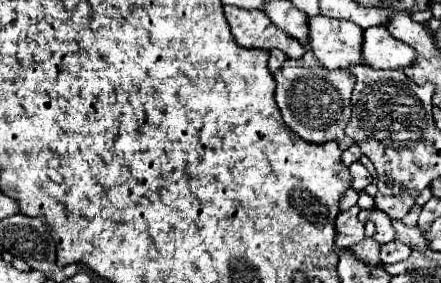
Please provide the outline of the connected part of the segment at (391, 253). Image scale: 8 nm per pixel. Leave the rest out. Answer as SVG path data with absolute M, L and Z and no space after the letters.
M393 240L393 242L387 242L387 244L381 246L381 262L383 262L383 264L395 264L395 262L399 262L399 260L409 258L411 252L413 252L411 246Z

